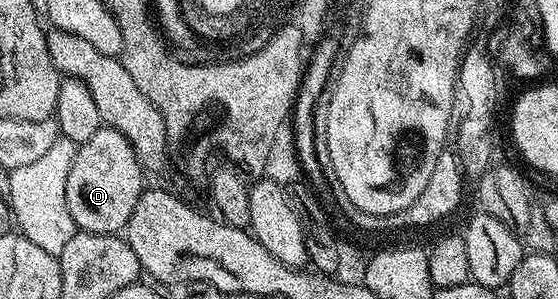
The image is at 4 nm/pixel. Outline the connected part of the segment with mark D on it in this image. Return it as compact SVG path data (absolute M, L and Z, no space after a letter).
M106 125L100 126L89 141L78 144L73 165L69 169L69 181L65 181L65 205L69 205L69 217L73 217L76 228L89 233L105 233L113 235L126 228L129 217L133 217L133 209L137 209L137 201L143 196L145 172L137 161L133 145L117 129Z

